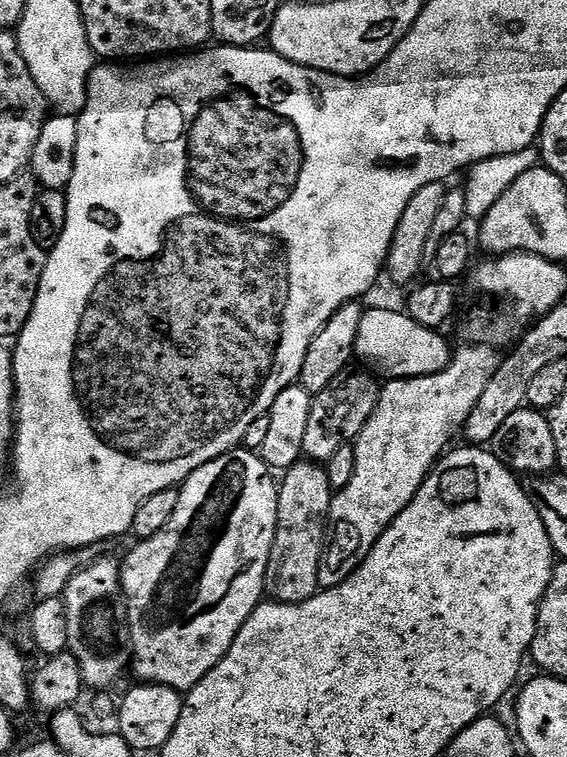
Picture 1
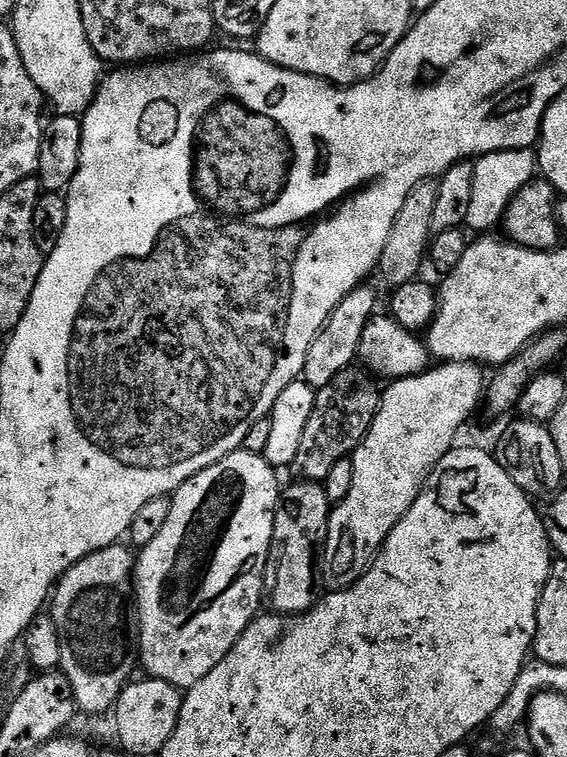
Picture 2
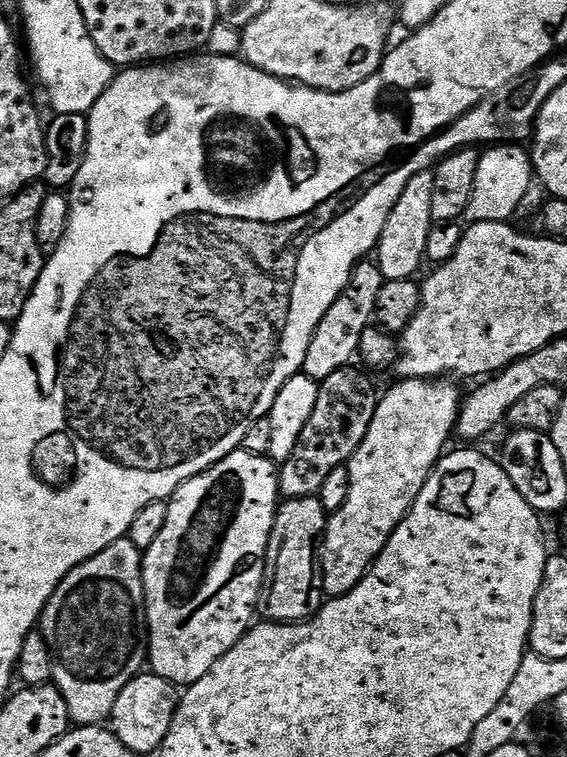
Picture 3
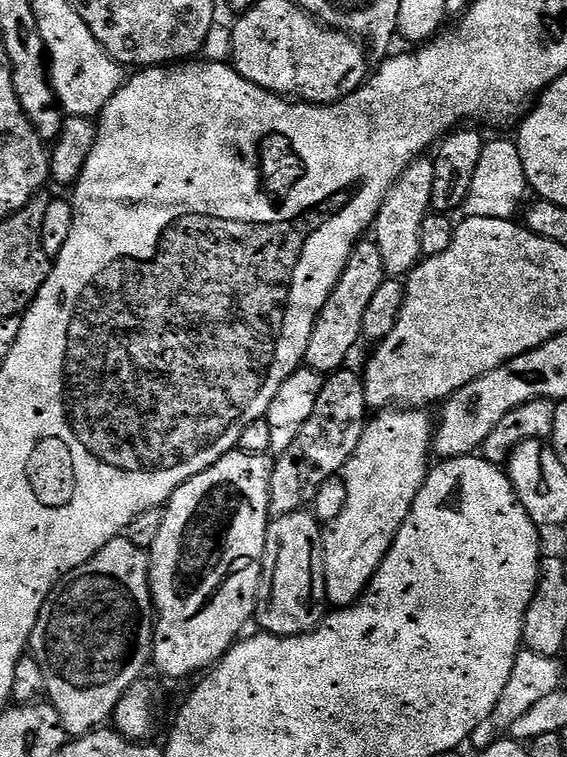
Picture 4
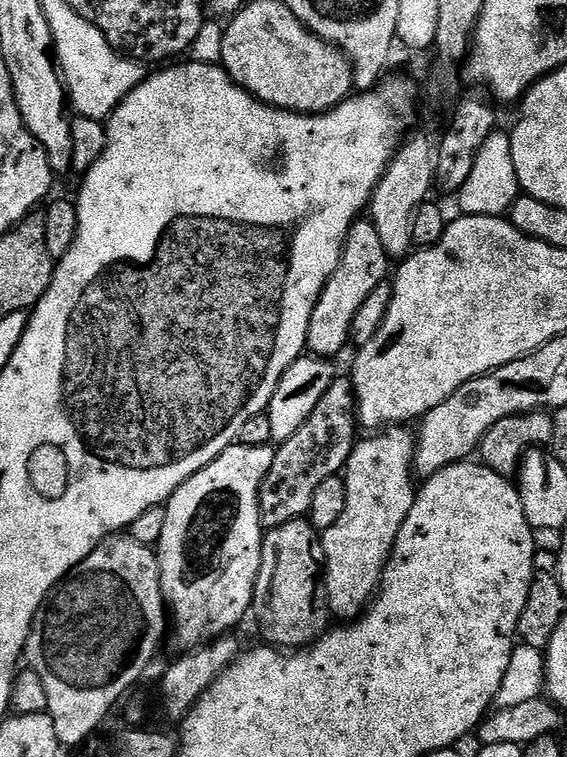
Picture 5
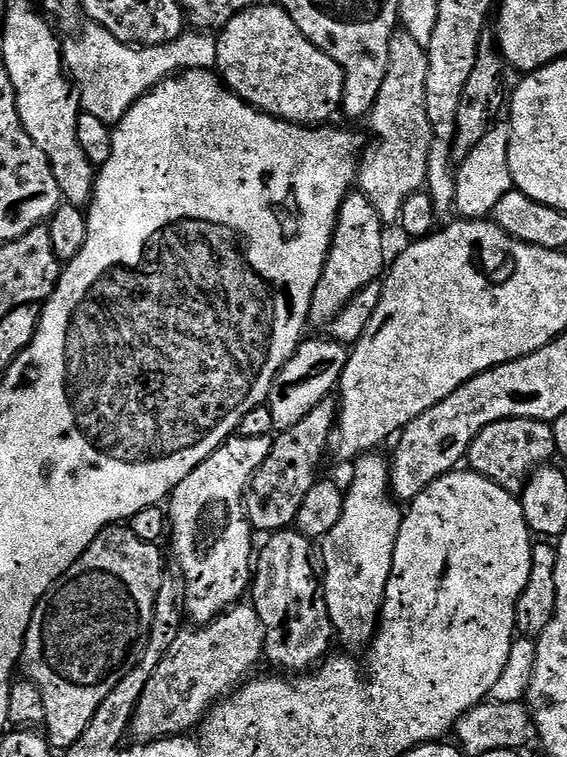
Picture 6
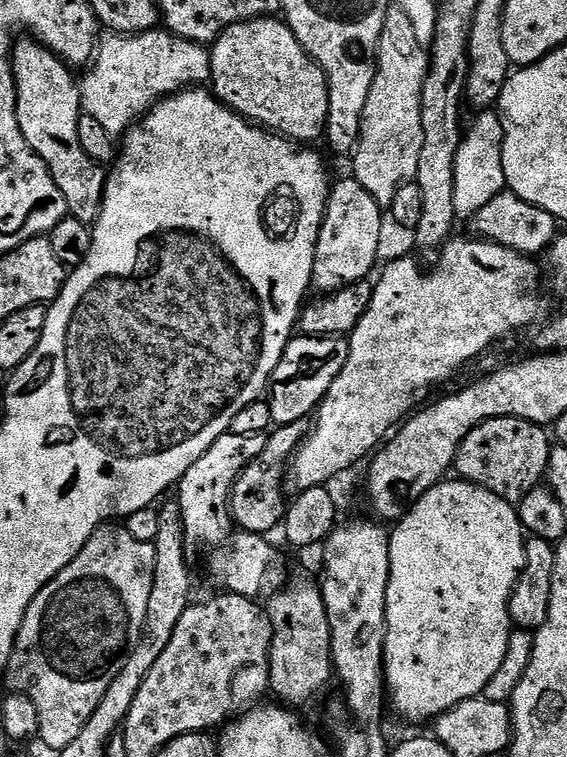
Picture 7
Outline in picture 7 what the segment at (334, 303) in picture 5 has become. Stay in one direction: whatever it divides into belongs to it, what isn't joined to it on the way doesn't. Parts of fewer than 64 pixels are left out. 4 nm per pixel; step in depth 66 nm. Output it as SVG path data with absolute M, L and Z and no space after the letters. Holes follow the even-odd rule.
M355 178L340 180L331 185L328 194L328 205L324 221L318 234L318 246L314 254L314 270L312 271L312 288L317 293L329 294L336 293L352 283L358 283L359 280L367 280L377 271L376 255L380 252L380 239L384 236L384 216L382 206L362 186Z

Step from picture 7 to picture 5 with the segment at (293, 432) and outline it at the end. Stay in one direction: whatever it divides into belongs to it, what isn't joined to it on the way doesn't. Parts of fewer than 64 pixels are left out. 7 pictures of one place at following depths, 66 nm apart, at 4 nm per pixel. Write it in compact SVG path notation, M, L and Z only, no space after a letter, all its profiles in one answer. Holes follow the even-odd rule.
M348 378L332 381L330 390L322 394L322 402L314 406L314 414L298 426L298 431L276 448L274 466L266 474L260 487L260 523L265 529L286 526L286 522L305 519L310 510L310 498L326 478L345 471L353 448L358 443L356 391Z

